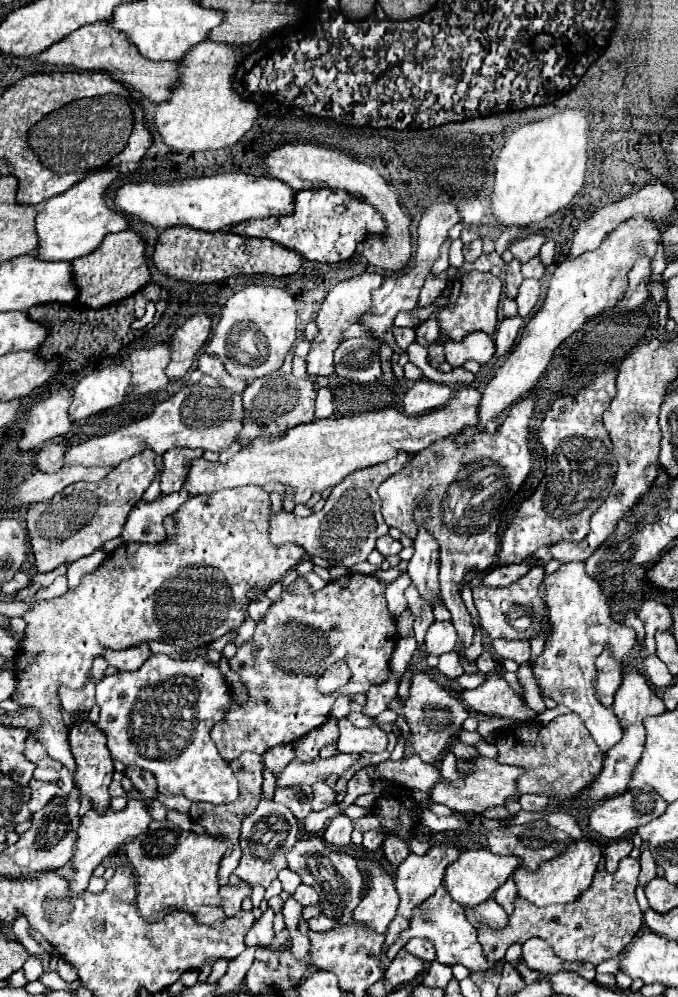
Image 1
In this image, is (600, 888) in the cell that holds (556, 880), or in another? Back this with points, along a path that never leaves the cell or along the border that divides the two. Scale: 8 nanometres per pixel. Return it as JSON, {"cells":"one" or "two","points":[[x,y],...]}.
{"cells":"two","points":[[517,897],[529,901],[536,907],[568,904],[577,901],[578,897],[591,885],[597,870]]}

